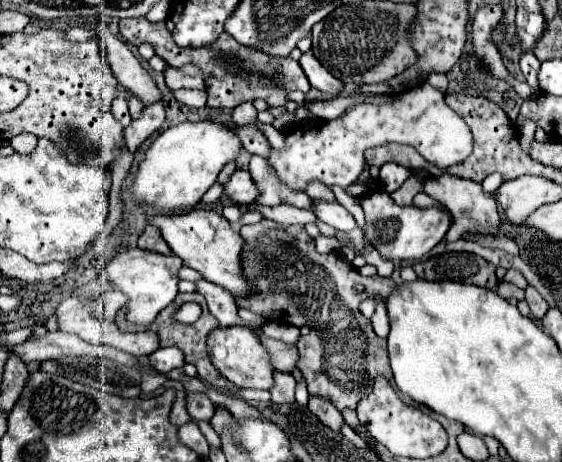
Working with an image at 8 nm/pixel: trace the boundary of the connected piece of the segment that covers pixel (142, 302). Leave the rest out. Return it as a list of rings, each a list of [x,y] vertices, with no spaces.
[[[130,249],[126,253],[120,253],[106,265],[106,277],[114,283],[114,287],[122,293],[126,293],[130,299],[126,303],[128,307],[128,321],[138,325],[148,325],[156,319],[156,315],[174,301],[178,293],[178,271],[182,267],[182,259],[176,255],[160,255],[150,253],[144,249]]]

